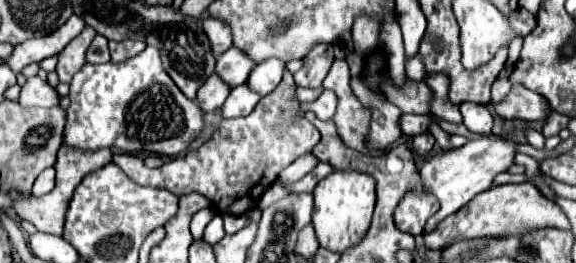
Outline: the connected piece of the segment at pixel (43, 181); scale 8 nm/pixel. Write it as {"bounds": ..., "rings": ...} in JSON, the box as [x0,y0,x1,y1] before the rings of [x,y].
{"bounds":[33,168,55,196],"rings":[[[45,168],[39,174],[39,178],[35,180],[35,184],[33,184],[33,194],[35,196],[43,196],[43,194],[49,194],[53,188],[55,188],[55,170],[53,168]]]}

